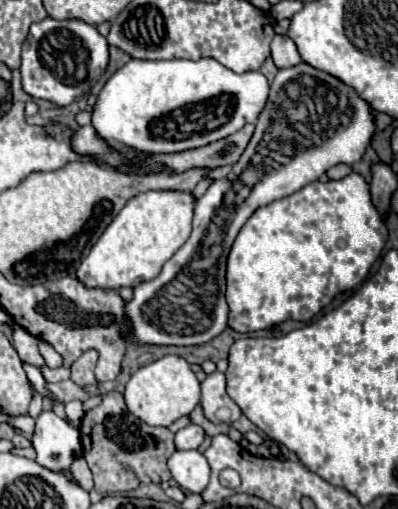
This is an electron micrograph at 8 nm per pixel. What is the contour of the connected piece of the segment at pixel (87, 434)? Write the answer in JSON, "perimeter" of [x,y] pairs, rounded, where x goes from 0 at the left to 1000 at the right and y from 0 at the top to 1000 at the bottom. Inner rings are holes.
{"perimeter":[[[291,766],[271,770],[251,798],[221,806],[201,833],[206,853],[206,880],[211,900],[231,923],[236,935],[236,959],[246,967],[307,967],[307,963],[337,963],[352,947],[387,947],[412,951],[427,947],[427,923],[422,923],[422,900],[442,888],[437,876],[437,849],[422,841],[387,841],[327,813],[317,806],[312,778]]]}

